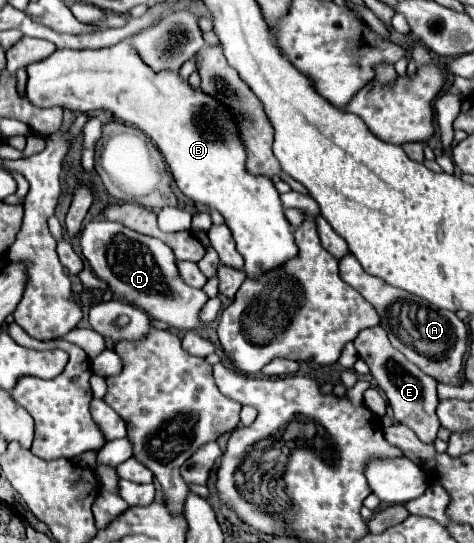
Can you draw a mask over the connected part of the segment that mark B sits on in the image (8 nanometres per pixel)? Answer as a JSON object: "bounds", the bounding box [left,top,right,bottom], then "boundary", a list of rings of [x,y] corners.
{"bounds":[27,40,299,278],"boundary":[[[123,40],[111,48],[101,50],[55,50],[49,58],[29,64],[27,76],[27,100],[39,108],[61,106],[81,112],[105,108],[121,118],[125,124],[141,128],[161,150],[177,188],[193,202],[207,204],[221,212],[229,230],[233,232],[237,250],[245,258],[243,270],[249,278],[259,278],[265,272],[271,272],[297,256],[299,248],[293,238],[293,226],[285,218],[285,208],[279,200],[279,192],[273,180],[263,174],[247,172],[247,152],[235,116],[217,98],[191,88],[189,82],[179,76],[179,72],[151,70],[133,48],[133,44]]]}

